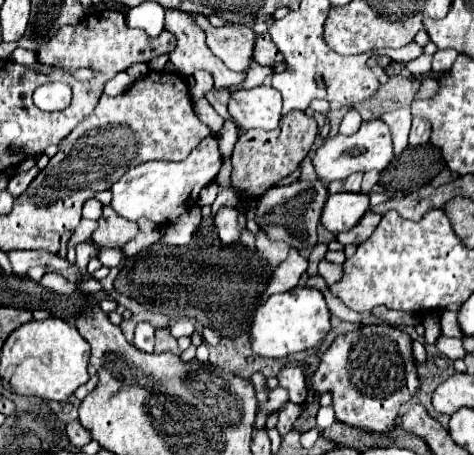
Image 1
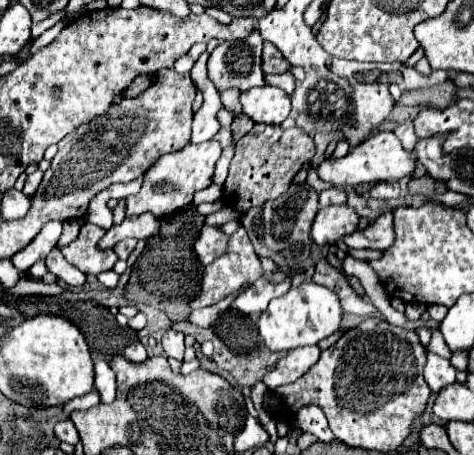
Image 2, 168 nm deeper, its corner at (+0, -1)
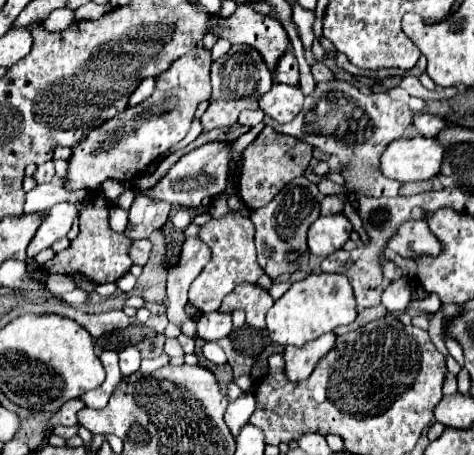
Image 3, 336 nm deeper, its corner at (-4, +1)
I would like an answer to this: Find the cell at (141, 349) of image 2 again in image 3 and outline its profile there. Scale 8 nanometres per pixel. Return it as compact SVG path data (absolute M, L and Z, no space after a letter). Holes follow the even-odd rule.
M128 346L128 348L122 348L120 350L120 370L124 376L130 376L134 374L138 368L140 368L140 352L136 346Z

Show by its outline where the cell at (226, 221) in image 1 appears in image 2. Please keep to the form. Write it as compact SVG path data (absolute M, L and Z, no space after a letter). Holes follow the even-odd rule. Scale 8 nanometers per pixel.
M204 226L194 248L196 248L200 262L204 266L208 266L216 258L220 258L224 254L224 250L228 248L228 234L224 234L220 230L220 226Z

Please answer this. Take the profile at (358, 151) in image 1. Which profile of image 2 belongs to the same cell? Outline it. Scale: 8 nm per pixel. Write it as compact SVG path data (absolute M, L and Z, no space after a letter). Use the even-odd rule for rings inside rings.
M378 130L372 136L368 136L360 146L352 146L350 152L342 158L326 158L318 166L318 176L324 182L330 182L334 186L358 186L362 182L378 182L378 180L400 180L404 176L410 176L416 168L416 160L412 154L408 154L400 140L390 130Z

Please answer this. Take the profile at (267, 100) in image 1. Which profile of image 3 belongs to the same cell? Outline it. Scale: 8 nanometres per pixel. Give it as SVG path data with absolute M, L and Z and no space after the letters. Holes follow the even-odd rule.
M276 82L270 92L266 92L260 98L260 108L264 114L274 118L276 122L290 122L292 118L298 116L300 108L304 104L304 94L296 86L280 84Z

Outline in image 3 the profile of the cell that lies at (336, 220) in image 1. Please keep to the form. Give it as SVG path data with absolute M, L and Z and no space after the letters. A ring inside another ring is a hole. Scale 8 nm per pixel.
M344 214L320 216L308 230L308 248L314 256L330 256L338 252L350 238L352 224Z

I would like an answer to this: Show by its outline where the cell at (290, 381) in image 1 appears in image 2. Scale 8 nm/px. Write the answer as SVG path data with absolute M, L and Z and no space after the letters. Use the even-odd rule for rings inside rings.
M304 346L304 348L296 348L290 350L286 358L278 360L278 364L274 366L274 370L270 370L264 376L264 384L270 390L276 390L276 386L284 386L284 384L292 384L296 382L312 364L316 364L316 360L320 358L320 350L318 346Z

